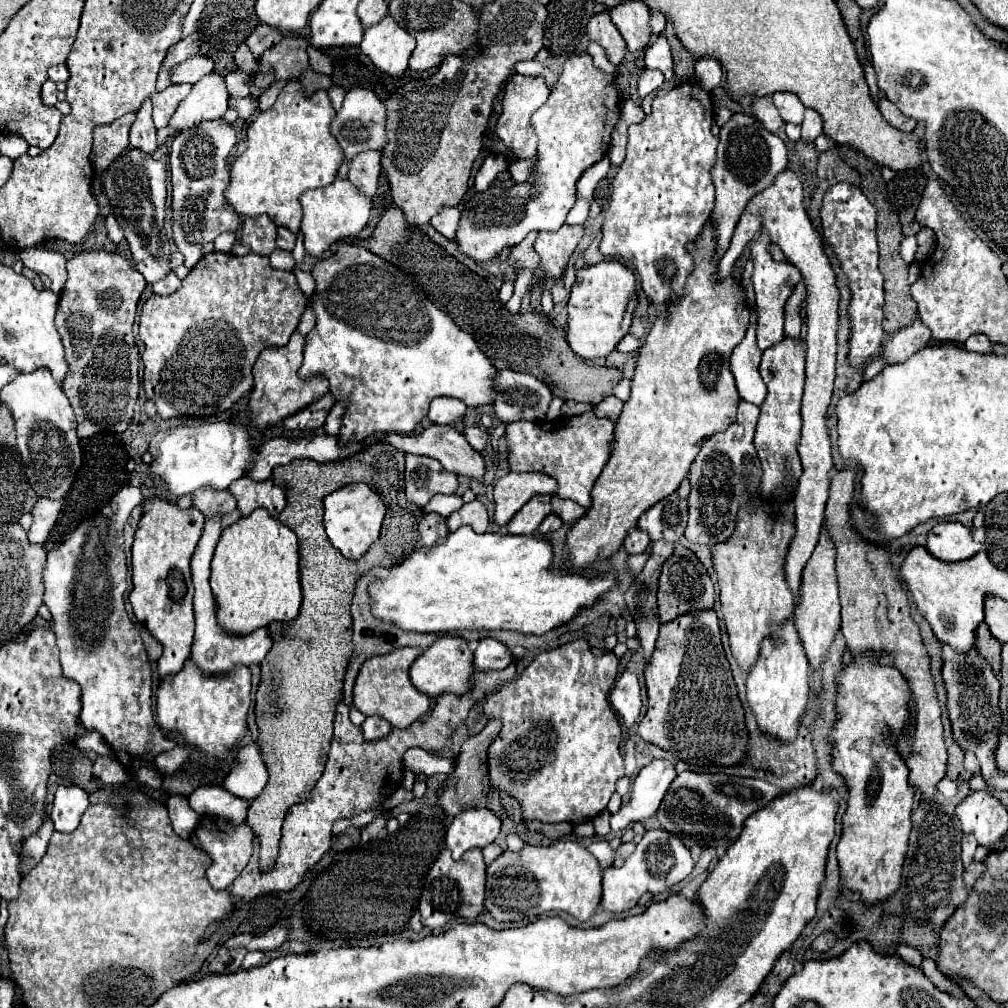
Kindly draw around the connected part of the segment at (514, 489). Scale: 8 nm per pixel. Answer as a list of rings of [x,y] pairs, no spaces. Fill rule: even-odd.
[[[507,473],[495,483],[495,523],[507,525],[511,517],[535,495],[555,495],[557,481],[545,473]]]

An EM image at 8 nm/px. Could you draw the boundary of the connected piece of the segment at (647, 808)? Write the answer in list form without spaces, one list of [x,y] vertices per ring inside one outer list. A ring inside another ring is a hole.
[[[653,759],[649,765],[641,767],[637,779],[633,781],[629,803],[611,815],[611,831],[621,831],[631,821],[645,821],[655,815],[675,777],[677,771],[667,759]]]

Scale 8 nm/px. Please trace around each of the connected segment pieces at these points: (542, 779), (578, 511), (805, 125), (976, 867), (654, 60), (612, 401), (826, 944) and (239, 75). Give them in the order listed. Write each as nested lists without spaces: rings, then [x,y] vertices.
[[[575,639],[553,651],[537,655],[527,669],[493,693],[483,715],[503,723],[499,735],[487,749],[487,771],[491,787],[515,797],[523,811],[523,823],[571,823],[597,817],[615,793],[615,783],[623,777],[621,725],[611,711],[609,691],[617,679],[619,659],[613,653],[595,655],[587,639]]]
[[[559,497],[551,499],[551,507],[553,507],[553,513],[563,519],[563,523],[573,523],[579,517],[583,517],[583,513],[585,513],[585,509],[581,505],[577,505],[575,501],[565,501]]]
[[[805,109],[805,119],[801,123],[801,131],[803,131],[801,139],[805,143],[813,143],[821,135],[821,125],[823,125],[823,121],[821,121],[819,113],[815,113],[813,109]]]
[[[973,863],[969,869],[965,869],[965,883],[969,885],[969,881],[971,883],[975,883],[979,877],[983,877],[985,875],[985,865],[981,865],[981,863]]]
[[[661,35],[645,51],[645,67],[647,69],[659,69],[665,75],[665,79],[671,81],[671,77],[673,77],[673,57],[671,57],[671,49],[669,49],[669,43],[667,43],[665,35]]]
[[[607,397],[605,401],[601,401],[599,405],[595,405],[593,407],[593,411],[597,413],[597,415],[601,415],[601,417],[607,417],[607,419],[611,419],[613,423],[619,419],[619,415],[621,415],[621,411],[623,411],[623,401],[621,399],[617,399],[617,397]]]
[[[823,933],[813,941],[813,949],[819,951],[819,953],[825,953],[833,947],[833,943],[835,943],[835,935],[833,933]]]
[[[239,69],[229,73],[229,75],[225,77],[225,83],[227,83],[227,91],[229,91],[229,95],[234,98],[249,97],[249,79],[250,76]]]

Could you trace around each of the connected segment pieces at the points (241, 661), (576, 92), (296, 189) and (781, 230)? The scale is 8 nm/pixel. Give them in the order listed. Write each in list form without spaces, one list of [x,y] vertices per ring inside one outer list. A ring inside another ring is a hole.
[[[219,519],[207,521],[201,541],[195,549],[195,555],[191,559],[191,571],[193,571],[193,585],[195,585],[195,597],[193,597],[193,605],[195,605],[195,637],[193,637],[193,645],[191,645],[191,661],[205,673],[205,675],[215,675],[215,673],[227,673],[233,671],[237,665],[259,665],[263,661],[263,657],[267,655],[267,651],[271,649],[271,635],[267,629],[259,629],[257,633],[251,633],[249,637],[225,637],[225,633],[221,635],[217,623],[215,623],[215,601],[211,595],[211,587],[209,587],[209,575],[211,575],[211,559],[215,553],[215,547],[219,543],[221,537],[221,525]]]
[[[589,53],[575,55],[567,59],[563,65],[563,73],[559,75],[547,103],[531,117],[533,131],[537,135],[537,163],[531,171],[529,179],[521,183],[521,187],[513,187],[505,199],[499,201],[499,187],[489,187],[485,193],[475,193],[465,205],[463,205],[463,219],[459,221],[457,229],[457,247],[475,261],[487,261],[499,255],[507,247],[519,245],[531,231],[557,231],[565,219],[569,209],[575,203],[575,183],[577,179],[597,161],[601,161],[611,145],[611,135],[621,119],[621,97],[617,75],[605,73],[599,67],[593,65],[593,57]]]
[[[291,81],[283,87],[275,105],[263,111],[247,129],[247,149],[237,157],[231,167],[231,183],[225,189],[225,199],[233,205],[239,215],[269,215],[277,225],[289,227],[293,233],[299,231],[301,225],[301,203],[299,193],[315,187],[329,185],[337,169],[341,165],[341,147],[329,131],[329,123],[335,117],[335,109],[327,97],[325,89],[315,91],[313,95],[305,95],[299,81]]]
[[[785,169],[783,173],[777,175],[777,181],[773,187],[765,189],[765,193],[757,193],[747,203],[745,213],[741,215],[741,221],[735,227],[731,245],[721,259],[719,265],[719,280],[727,279],[729,273],[735,267],[737,257],[743,253],[745,245],[757,235],[761,229],[767,229],[771,241],[781,247],[785,253],[787,261],[793,263],[801,275],[807,281],[807,379],[805,379],[805,389],[803,389],[803,403],[801,403],[801,417],[803,417],[803,429],[801,429],[801,443],[799,443],[799,457],[803,465],[803,475],[795,493],[795,537],[789,545],[789,557],[785,563],[785,575],[789,577],[789,587],[793,589],[797,597],[797,585],[801,581],[801,569],[809,561],[821,533],[823,525],[823,511],[825,511],[825,501],[827,501],[827,491],[829,491],[829,469],[833,467],[831,459],[831,443],[829,443],[829,433],[825,427],[825,413],[831,403],[831,391],[833,391],[833,379],[835,379],[835,351],[837,351],[837,341],[835,341],[835,331],[837,331],[837,301],[839,301],[839,291],[835,285],[835,273],[829,265],[829,259],[823,251],[821,239],[803,207],[803,187],[799,177]]]

